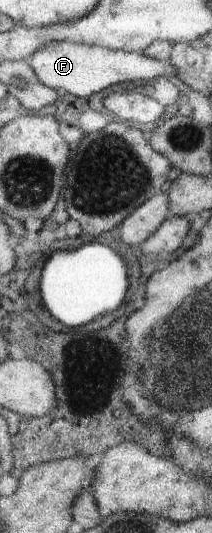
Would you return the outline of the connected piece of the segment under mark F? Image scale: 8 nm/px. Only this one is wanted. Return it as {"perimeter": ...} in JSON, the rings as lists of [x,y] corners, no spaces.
{"perimeter":[[[51,42],[33,54],[29,61],[37,77],[47,87],[59,90],[62,94],[70,93],[75,97],[91,97],[115,83],[125,81],[146,81],[165,76],[177,75],[176,65],[149,57],[137,52],[113,51],[99,46],[76,44],[73,42]]]}

